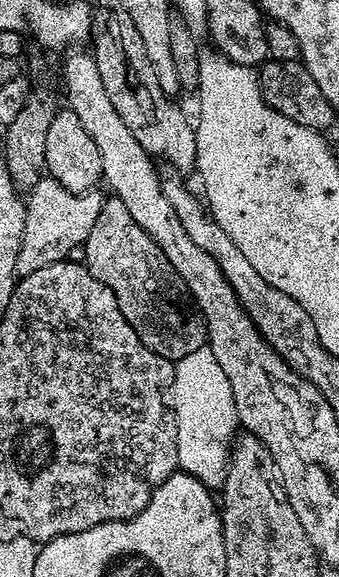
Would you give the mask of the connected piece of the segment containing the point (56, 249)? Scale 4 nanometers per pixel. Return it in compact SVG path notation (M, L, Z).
M42 178L37 185L30 188L25 200L25 225L23 226L23 246L19 246L18 277L35 274L43 266L66 259L70 254L84 245L95 218L99 217L103 196L100 191L72 192L52 178Z

